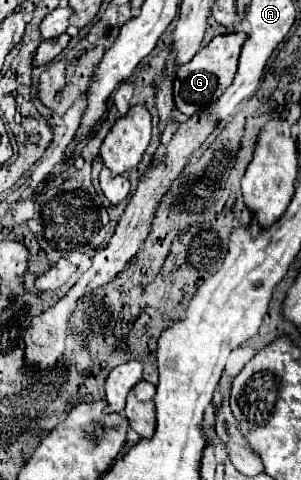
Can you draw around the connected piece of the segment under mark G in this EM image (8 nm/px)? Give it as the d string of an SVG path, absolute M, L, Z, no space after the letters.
M230 32L230 34L216 36L216 38L212 38L212 42L206 48L202 48L192 58L192 62L178 68L176 82L174 82L174 102L182 114L186 114L186 116L196 114L204 106L208 106L216 98L220 98L220 94L224 94L224 90L228 86L232 86L236 70L238 70L240 50L246 40L248 40L246 32Z

